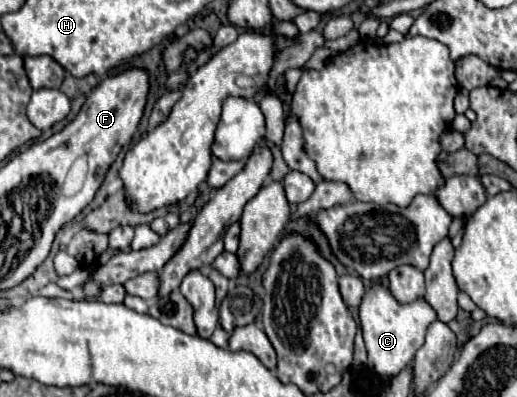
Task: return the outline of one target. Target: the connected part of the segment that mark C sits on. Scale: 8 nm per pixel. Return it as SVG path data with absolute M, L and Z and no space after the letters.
M375 283L365 293L363 303L359 305L359 319L361 319L361 327L363 327L365 347L369 353L367 367L381 381L389 381L413 361L417 349L425 341L427 327L437 317L435 317L435 311L431 309L431 305L427 305L423 299L413 301L411 305L399 305L387 287Z

